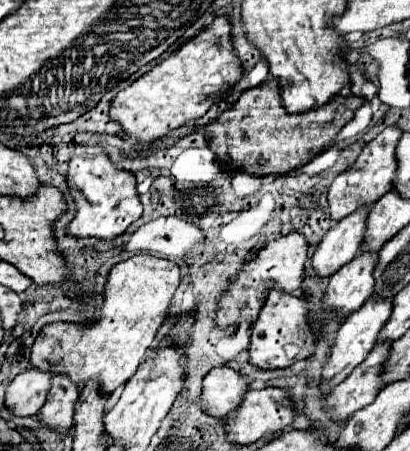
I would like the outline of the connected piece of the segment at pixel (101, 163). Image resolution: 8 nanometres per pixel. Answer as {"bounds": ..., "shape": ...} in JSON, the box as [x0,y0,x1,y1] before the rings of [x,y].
{"bounds":[67,145,143,239],"shape":[[[79,145],[75,149],[75,155],[71,157],[69,161],[69,173],[67,173],[67,185],[69,185],[69,193],[71,197],[75,199],[75,205],[77,205],[77,215],[75,219],[69,223],[69,233],[75,235],[75,237],[97,237],[97,239],[115,239],[117,235],[125,233],[127,227],[137,221],[143,213],[143,205],[139,201],[139,195],[137,195],[137,181],[135,181],[135,175],[129,173],[129,171],[121,171],[117,169],[111,161],[109,161],[109,155],[101,149],[101,147],[83,147]]]}

